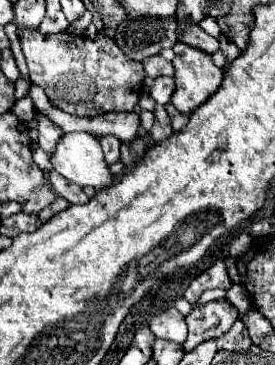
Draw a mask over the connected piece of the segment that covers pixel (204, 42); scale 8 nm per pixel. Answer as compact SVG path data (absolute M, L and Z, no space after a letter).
M188 23L184 27L184 33L180 35L180 41L192 45L192 47L200 47L200 49L206 49L208 53L214 53L218 49L218 39L210 37L204 29L200 29L200 25L194 25L194 23Z

